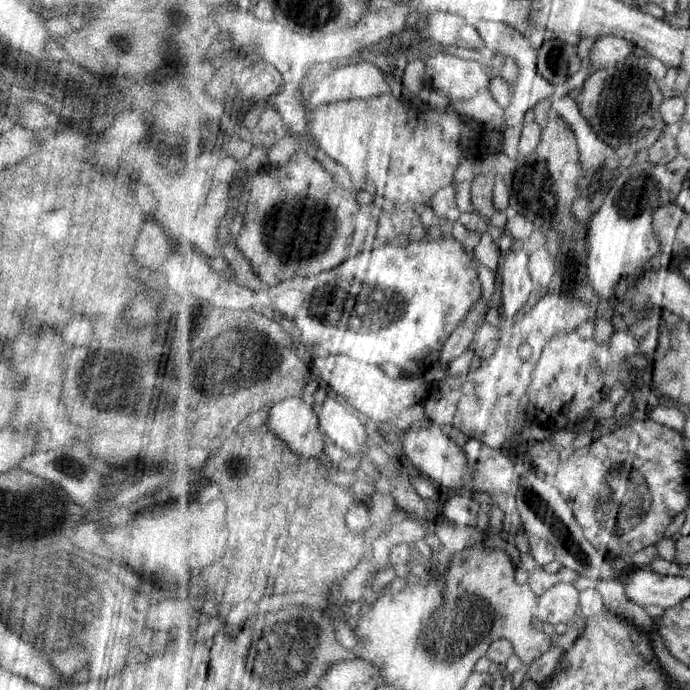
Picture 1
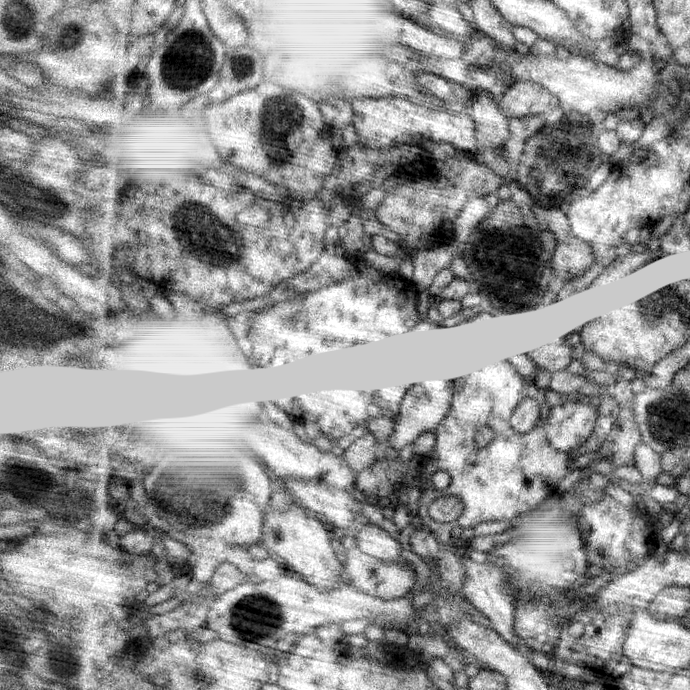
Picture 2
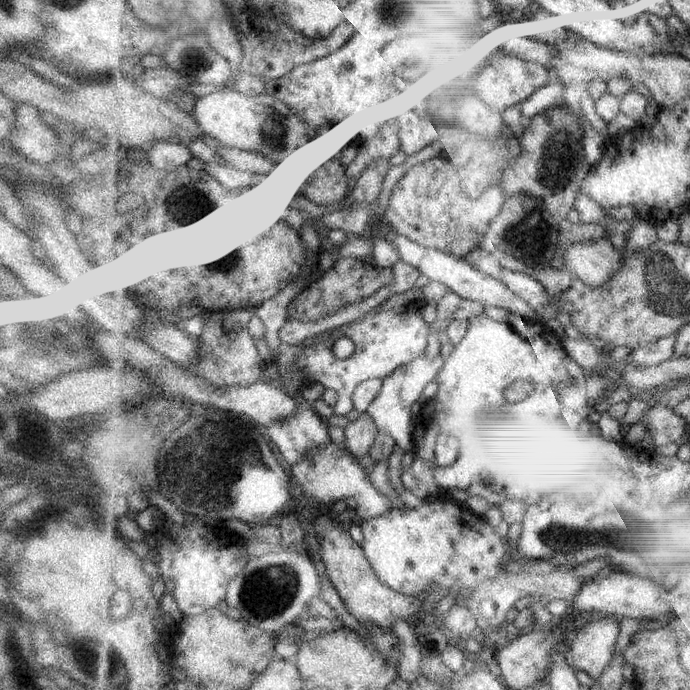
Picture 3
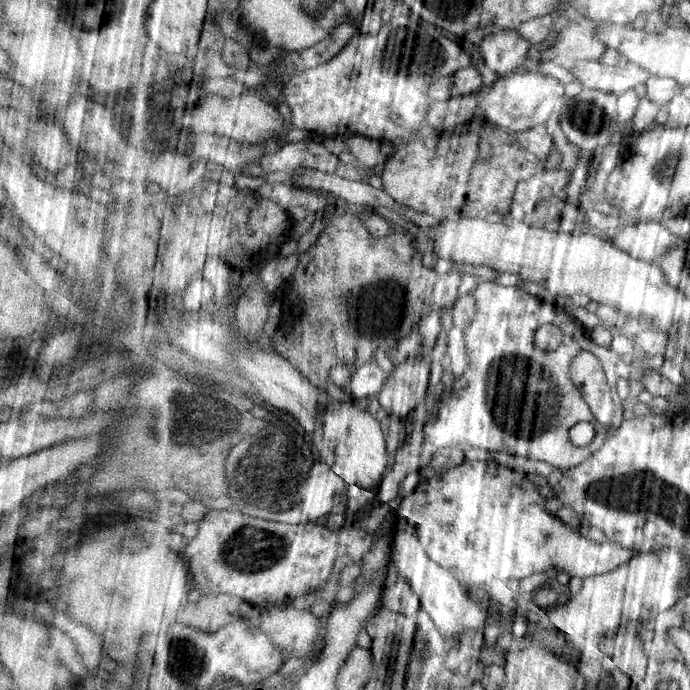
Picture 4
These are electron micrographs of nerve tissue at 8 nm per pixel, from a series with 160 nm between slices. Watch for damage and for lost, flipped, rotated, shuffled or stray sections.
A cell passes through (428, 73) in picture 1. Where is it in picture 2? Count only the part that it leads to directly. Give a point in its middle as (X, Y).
(380, 122)

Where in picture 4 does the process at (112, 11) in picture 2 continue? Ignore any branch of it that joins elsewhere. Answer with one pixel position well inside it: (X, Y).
(176, 20)

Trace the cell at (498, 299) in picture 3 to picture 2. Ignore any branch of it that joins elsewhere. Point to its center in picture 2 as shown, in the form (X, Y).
(552, 353)

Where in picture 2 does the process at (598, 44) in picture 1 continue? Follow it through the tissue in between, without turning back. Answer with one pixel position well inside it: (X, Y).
(526, 98)

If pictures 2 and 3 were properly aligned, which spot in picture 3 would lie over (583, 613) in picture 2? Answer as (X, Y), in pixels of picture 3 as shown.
(596, 581)

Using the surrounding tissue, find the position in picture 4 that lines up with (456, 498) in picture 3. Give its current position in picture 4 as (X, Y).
(480, 466)

